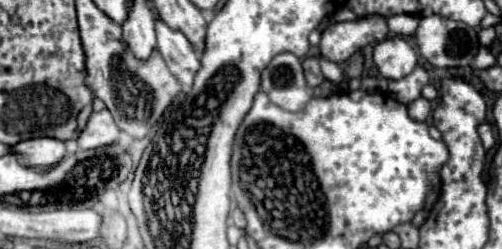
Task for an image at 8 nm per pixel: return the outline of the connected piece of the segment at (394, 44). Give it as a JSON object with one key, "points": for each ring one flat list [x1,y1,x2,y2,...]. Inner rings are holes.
{"points":[[391,37,375,45,373,63,385,79,401,79,409,75,417,65,417,55,409,41,403,37]]}

